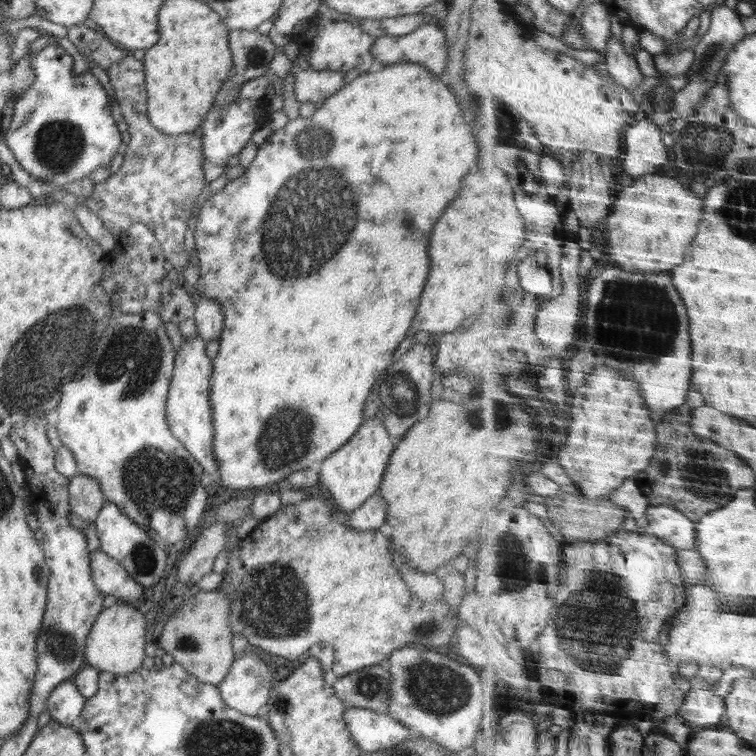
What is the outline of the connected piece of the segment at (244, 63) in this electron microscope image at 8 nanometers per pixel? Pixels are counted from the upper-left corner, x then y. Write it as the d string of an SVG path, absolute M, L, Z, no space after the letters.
M234 30L229 32L229 47L232 53L232 72L242 74L244 80L254 80L259 76L264 76L269 69L270 61L274 58L276 46L272 39L264 34L259 34L257 30L244 31Z

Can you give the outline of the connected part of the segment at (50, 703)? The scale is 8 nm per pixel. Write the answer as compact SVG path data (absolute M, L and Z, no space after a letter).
M73 679L61 682L47 698L47 709L52 719L62 726L75 725L84 703L85 696L77 691Z

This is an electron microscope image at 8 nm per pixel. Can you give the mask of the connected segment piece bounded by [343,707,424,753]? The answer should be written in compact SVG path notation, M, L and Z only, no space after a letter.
M350 707L343 714L343 719L350 736L362 753L389 749L402 741L424 738L418 737L386 712Z

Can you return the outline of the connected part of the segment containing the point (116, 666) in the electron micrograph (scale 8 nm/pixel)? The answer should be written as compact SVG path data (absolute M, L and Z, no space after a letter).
M117 602L113 606L103 608L94 619L86 639L86 664L99 671L122 675L133 673L142 666L145 646L147 621L144 614L129 602Z

